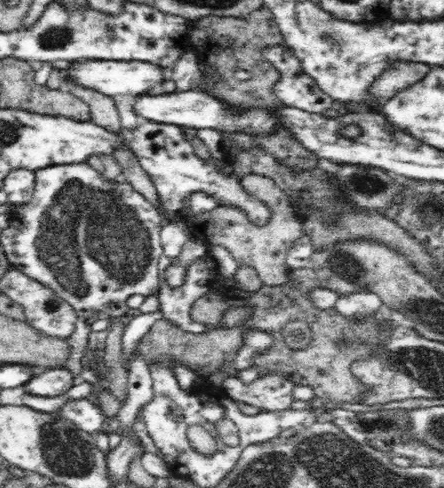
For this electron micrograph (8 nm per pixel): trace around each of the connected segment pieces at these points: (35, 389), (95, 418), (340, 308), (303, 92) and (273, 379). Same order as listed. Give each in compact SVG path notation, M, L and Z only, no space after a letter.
M49 368L46 369L30 382L26 382L24 387L36 396L52 397L68 392L74 386L72 373L68 368Z
M88 399L67 400L58 410L58 414L70 420L79 430L94 434L100 432L107 417L98 404Z
M361 291L350 295L338 296L335 309L338 314L350 320L362 320L372 316L380 308L382 301L371 291Z
M286 44L268 46L261 53L278 71L279 77L273 86L273 92L284 107L322 113L336 104L336 101L305 73L300 59Z
M268 373L259 376L250 384L242 382L240 377L226 377L221 384L222 391L238 403L246 403L258 407L262 411L283 411L293 403L292 390L295 384L279 373Z

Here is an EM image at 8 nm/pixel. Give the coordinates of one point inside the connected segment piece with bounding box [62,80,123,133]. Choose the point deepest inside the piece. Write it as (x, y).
(104, 113)

